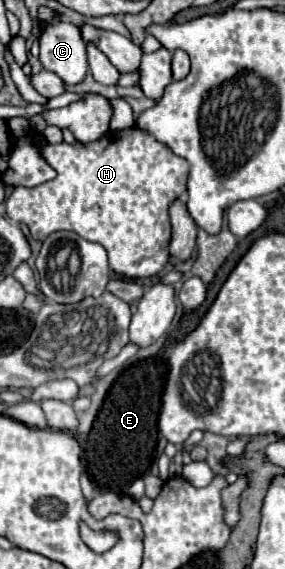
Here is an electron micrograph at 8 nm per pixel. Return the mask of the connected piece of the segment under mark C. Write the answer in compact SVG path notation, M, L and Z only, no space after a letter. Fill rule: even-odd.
M64 21L48 25L38 43L44 69L56 73L66 85L76 85L86 77L86 43L76 25Z

